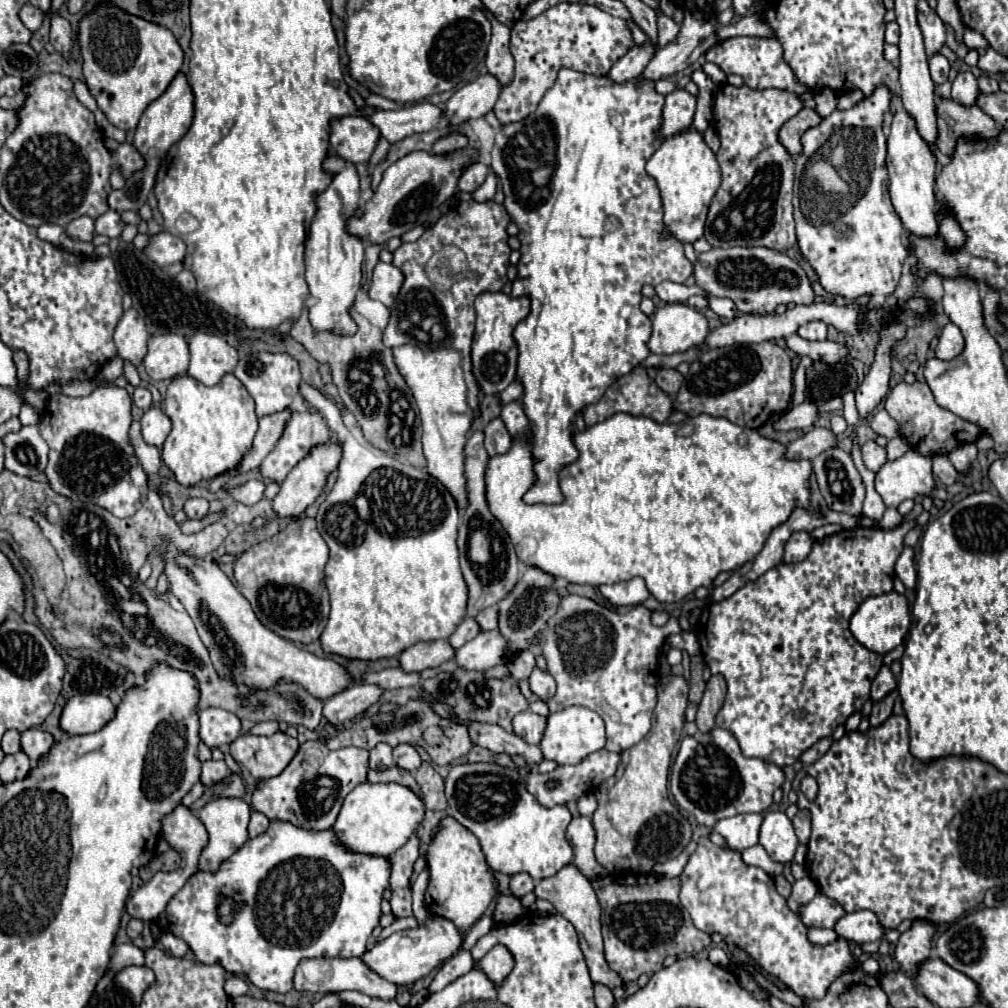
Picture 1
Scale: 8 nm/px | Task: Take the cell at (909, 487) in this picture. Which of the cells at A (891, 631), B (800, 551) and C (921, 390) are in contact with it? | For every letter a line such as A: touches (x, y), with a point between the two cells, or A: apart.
A: apart
B: apart
C: touches (921, 452)

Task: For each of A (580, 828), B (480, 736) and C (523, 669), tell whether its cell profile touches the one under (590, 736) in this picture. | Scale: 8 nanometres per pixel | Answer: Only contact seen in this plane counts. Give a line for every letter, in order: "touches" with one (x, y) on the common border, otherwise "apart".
A: apart
B: touches (541, 751)
C: apart

